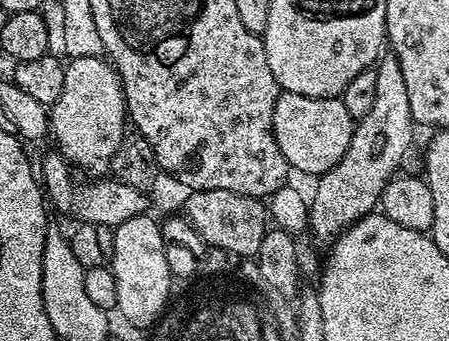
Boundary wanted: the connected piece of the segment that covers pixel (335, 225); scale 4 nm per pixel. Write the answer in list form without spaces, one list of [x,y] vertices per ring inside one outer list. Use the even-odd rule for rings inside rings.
[[[392,52],[375,63],[375,104],[367,116],[356,119],[351,144],[343,152],[343,160],[333,170],[316,179],[317,187],[308,203],[308,229],[319,241],[328,243],[337,238],[348,226],[363,216],[374,213],[381,201],[383,188],[398,173],[405,153],[413,146],[415,123],[411,116],[411,103],[407,97],[407,84],[403,81],[403,68]]]

